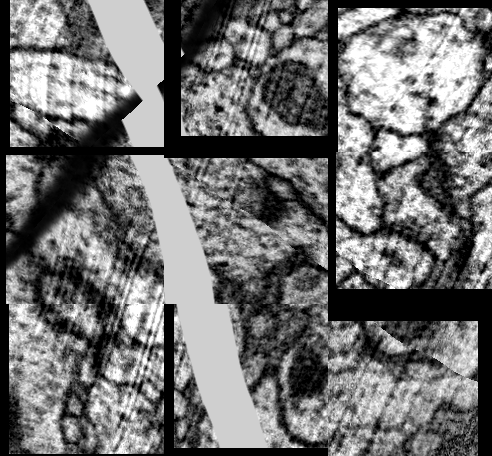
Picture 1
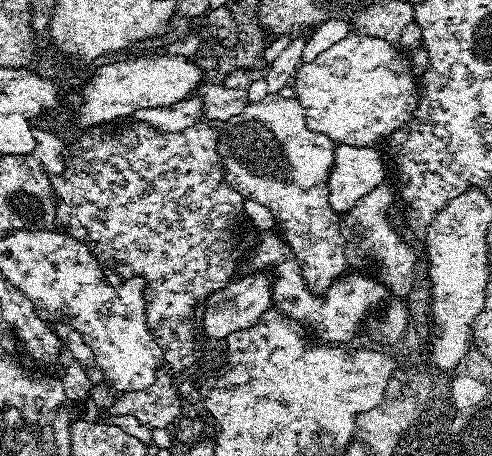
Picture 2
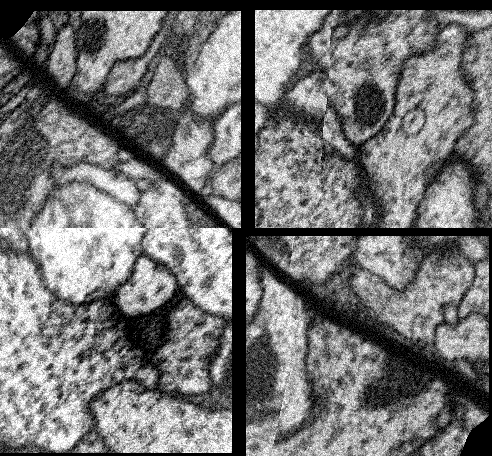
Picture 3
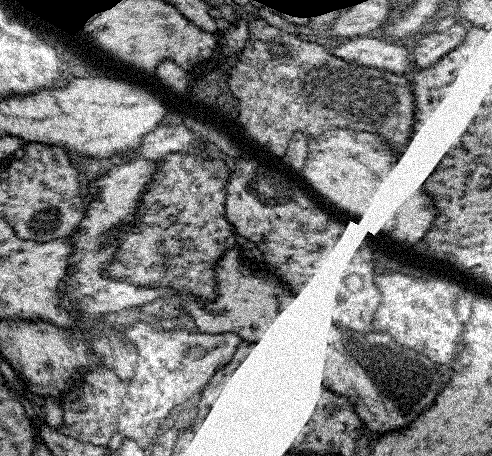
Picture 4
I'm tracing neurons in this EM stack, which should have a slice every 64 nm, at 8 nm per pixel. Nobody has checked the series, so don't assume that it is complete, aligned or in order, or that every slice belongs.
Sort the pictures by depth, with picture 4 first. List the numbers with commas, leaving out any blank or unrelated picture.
4, 3, 1, 2

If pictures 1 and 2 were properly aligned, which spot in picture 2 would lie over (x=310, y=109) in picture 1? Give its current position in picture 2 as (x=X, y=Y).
(x=271, y=158)

